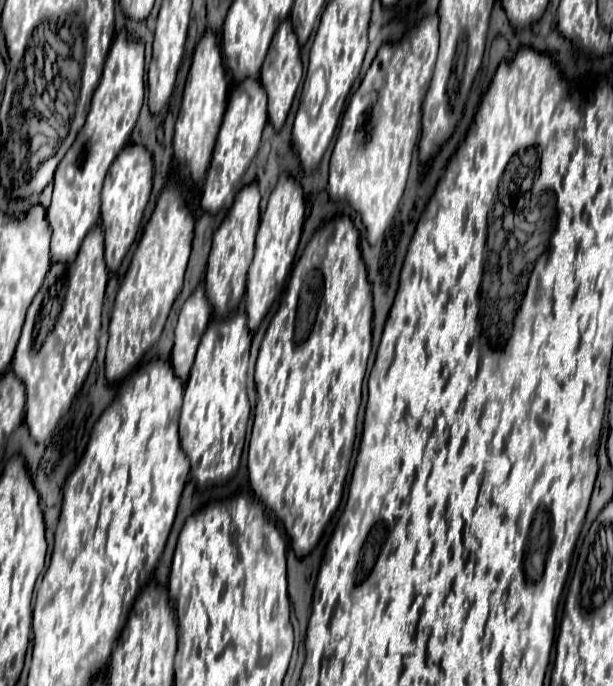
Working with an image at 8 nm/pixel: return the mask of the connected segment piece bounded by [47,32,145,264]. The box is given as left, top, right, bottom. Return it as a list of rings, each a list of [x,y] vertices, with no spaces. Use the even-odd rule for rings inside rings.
[[[119,32],[105,60],[99,86],[93,92],[87,124],[83,126],[77,140],[73,142],[73,146],[69,148],[69,152],[65,154],[55,172],[53,202],[47,210],[47,222],[51,226],[51,256],[55,262],[69,264],[71,260],[75,260],[83,238],[99,220],[101,206],[99,194],[105,174],[113,160],[117,158],[117,154],[127,146],[129,134],[143,106],[145,96],[143,76],[145,76],[143,44],[129,40],[125,32]]]

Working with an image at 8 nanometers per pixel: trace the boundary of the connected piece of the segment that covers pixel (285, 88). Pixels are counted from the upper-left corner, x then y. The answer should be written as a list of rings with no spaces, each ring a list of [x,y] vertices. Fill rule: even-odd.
[[[285,20],[285,22],[281,22],[281,26],[275,32],[275,38],[271,42],[269,54],[267,54],[263,70],[261,70],[261,84],[265,86],[265,92],[269,96],[269,120],[277,132],[283,128],[283,124],[287,120],[287,114],[291,110],[301,76],[303,76],[303,64],[299,58],[299,42],[297,42],[297,36],[293,32],[291,22]]]

